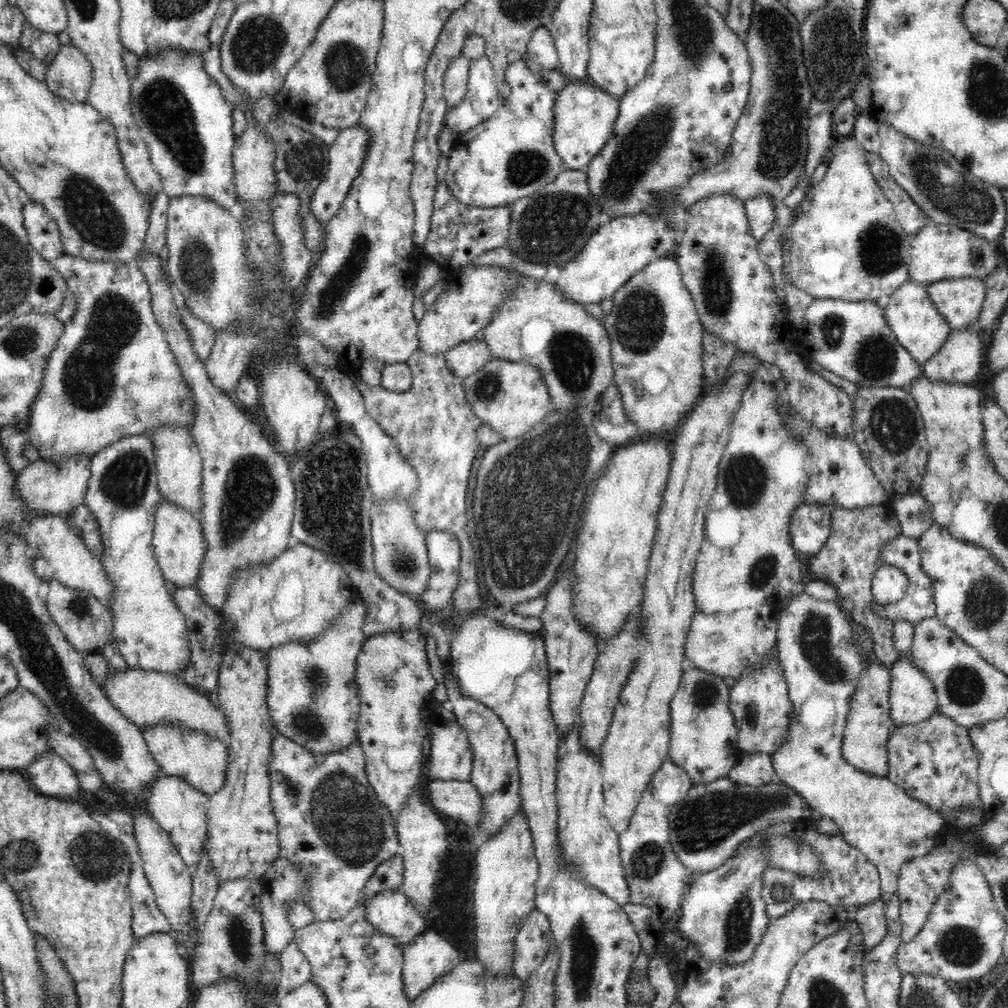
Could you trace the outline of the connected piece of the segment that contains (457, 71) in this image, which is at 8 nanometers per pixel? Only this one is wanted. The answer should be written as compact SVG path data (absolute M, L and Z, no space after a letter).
M463 54L449 62L448 70L446 70L444 76L443 87L450 108L455 107L466 94L468 76L470 76L469 62L470 59Z

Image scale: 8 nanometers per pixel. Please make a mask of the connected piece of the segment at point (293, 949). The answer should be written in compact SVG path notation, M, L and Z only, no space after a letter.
M295 941L282 950L278 957L282 963L282 974L277 992L281 994L292 992L298 986L311 982L312 966Z

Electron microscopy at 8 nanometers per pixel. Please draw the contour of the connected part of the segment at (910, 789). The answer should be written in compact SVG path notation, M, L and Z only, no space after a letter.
M937 713L920 724L893 729L887 749L887 777L908 796L927 804L933 811L946 816L952 810L974 808L980 804L979 757L969 737L968 727Z

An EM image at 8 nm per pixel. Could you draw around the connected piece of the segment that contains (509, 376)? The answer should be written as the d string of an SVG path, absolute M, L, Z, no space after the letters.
M491 358L480 370L463 380L465 397L473 413L504 441L521 438L543 422L552 411L551 396L541 372L525 362Z

